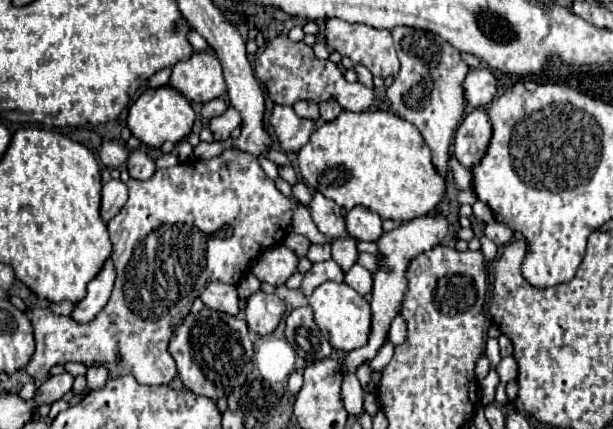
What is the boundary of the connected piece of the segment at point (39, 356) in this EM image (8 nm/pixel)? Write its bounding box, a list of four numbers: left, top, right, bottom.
[24,147,294,385]

